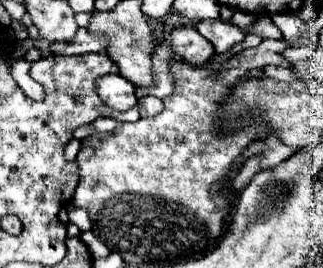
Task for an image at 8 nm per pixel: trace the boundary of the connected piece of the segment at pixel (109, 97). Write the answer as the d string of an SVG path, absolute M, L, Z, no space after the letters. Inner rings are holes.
M106 74L100 80L96 80L96 92L106 106L118 112L126 112L138 104L134 84L124 80L120 74Z

